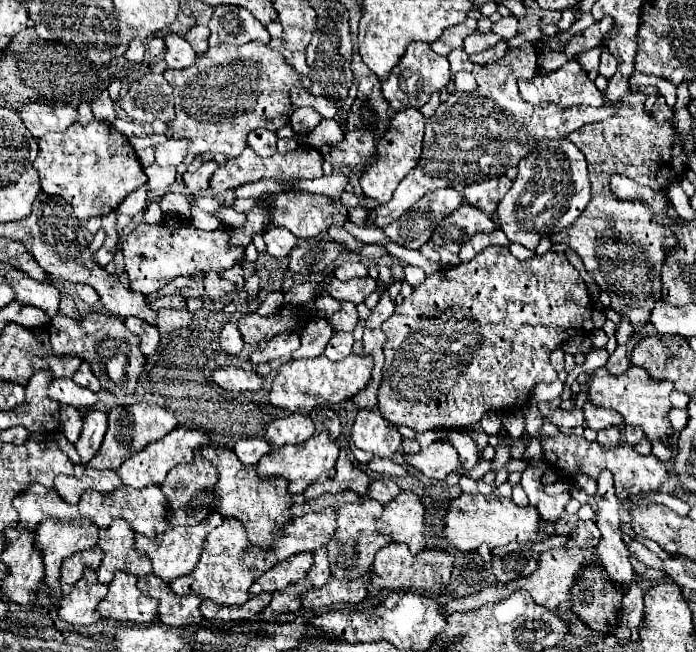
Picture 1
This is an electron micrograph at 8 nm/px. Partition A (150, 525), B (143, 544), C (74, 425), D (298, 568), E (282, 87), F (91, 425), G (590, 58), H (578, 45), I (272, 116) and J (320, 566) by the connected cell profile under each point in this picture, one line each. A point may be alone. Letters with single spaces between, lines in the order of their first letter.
A
B
C
D
E I
F
G
H
J

